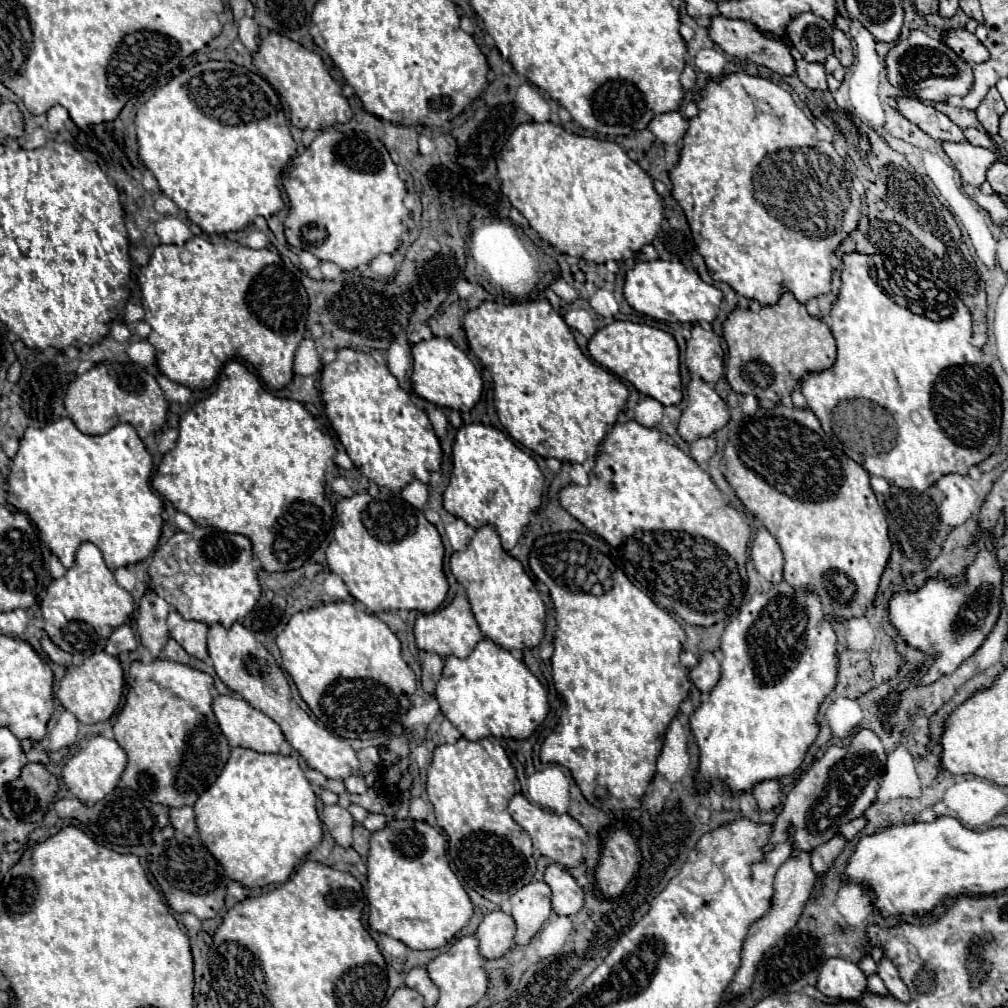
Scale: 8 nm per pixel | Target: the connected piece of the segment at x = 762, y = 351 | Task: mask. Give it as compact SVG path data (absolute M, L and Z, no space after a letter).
M784 292L776 306L764 306L760 312L736 308L724 322L724 340L728 342L726 378L734 392L768 398L774 404L806 378L810 372L822 372L836 360L836 342L824 320L808 316L790 292Z

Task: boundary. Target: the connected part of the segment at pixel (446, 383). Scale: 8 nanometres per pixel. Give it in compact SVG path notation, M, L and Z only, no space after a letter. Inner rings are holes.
M432 336L430 340L422 340L412 346L412 356L414 356L414 372L412 372L412 388L414 392L444 408L452 408L458 412L468 412L474 408L474 404L480 400L482 394L482 376L472 364L472 360L458 348L454 346L448 338L438 338Z

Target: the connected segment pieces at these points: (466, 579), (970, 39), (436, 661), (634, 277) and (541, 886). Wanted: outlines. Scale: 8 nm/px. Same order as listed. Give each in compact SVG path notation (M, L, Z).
M492 524L478 528L464 552L452 554L450 568L456 580L464 586L476 622L486 638L506 650L526 650L540 644L544 638L546 606L522 562L502 548L500 536Z
M950 30L946 32L946 44L954 48L956 54L966 58L970 64L986 62L990 60L990 54L986 52L986 46L970 32L966 30Z
M420 652L420 656L422 656L422 686L426 692L432 694L442 676L444 658L432 652Z
M654 260L642 262L626 274L624 298L636 312L662 322L712 322L720 310L722 292L716 286L706 284L694 268L688 268L682 262Z
M530 882L510 898L512 918L516 922L516 944L528 944L534 938L534 934L542 928L542 924L552 912L550 898L552 892L546 882Z

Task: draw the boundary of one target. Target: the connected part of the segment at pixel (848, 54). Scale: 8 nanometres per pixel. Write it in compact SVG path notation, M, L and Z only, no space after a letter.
M834 30L834 56L842 62L844 68L850 68L852 62L854 62L854 52L852 52L852 44L850 44L850 38L842 32L842 30Z

